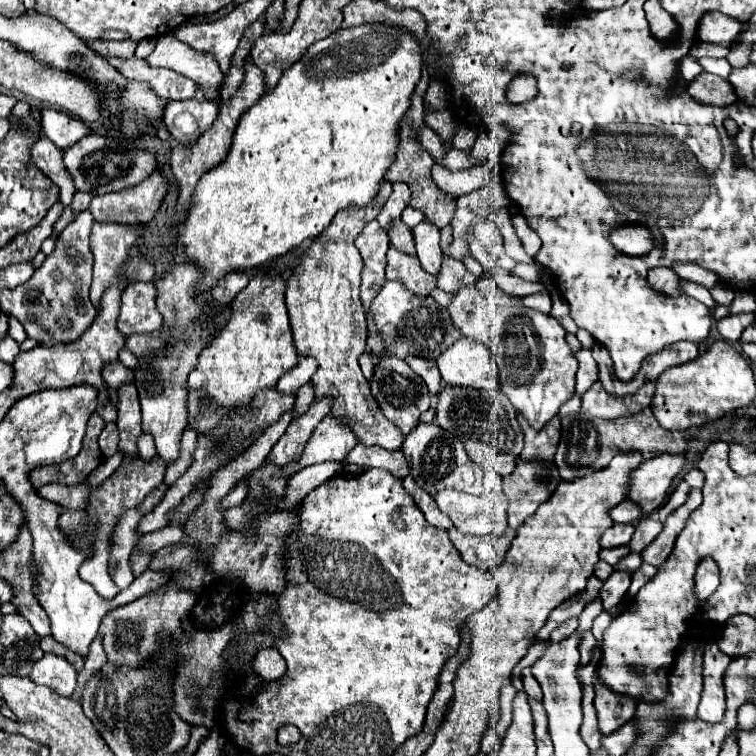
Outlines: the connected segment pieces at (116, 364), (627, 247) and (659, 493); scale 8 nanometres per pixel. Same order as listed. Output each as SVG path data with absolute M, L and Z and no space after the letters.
M119 360L107 364L103 369L103 379L110 388L119 388L125 383L134 381L133 371L125 367Z
M623 225L611 231L611 243L615 245L615 249L619 249L621 253L627 255L647 255L651 249L655 249L657 241L651 233L649 227L645 225Z
M659 455L641 463L639 469L631 471L627 497L641 509L643 515L649 515L663 503L673 477L683 469L683 465L685 459L679 455Z

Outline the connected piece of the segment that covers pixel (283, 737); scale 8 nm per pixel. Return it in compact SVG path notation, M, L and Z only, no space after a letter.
M284 725L278 731L277 740L281 745L296 743L302 739L302 735L297 727Z

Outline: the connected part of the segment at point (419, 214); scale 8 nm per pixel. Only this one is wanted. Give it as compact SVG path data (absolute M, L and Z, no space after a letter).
M407 207L401 219L405 221L405 225L407 225L407 227L411 227L411 229L413 229L417 223L421 223L421 221L423 221L423 211L415 211L413 207Z

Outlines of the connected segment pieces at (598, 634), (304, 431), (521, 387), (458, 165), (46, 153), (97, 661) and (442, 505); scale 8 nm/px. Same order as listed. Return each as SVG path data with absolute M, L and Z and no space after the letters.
M603 611L603 613L595 619L591 633L595 635L595 639L597 639L597 641L601 641L601 639L603 639L603 631L609 627L609 623L611 623L611 617L609 617L609 613L607 613L607 611Z
M321 399L321 401L311 403L309 411L303 417L295 419L287 427L285 435L275 443L275 447L269 453L269 459L273 463L283 465L283 467L287 467L287 463L297 463L305 445L307 445L307 441L311 439L317 423L329 413L329 409L331 409L329 399Z
M501 307L491 319L491 337L499 339L495 365L499 371L501 391L533 429L541 429L559 407L575 393L577 359L565 341L567 331L557 319L527 307Z
M449 149L443 157L443 165L451 171L459 171L459 169L467 169L471 167L471 151L455 151L455 149Z
M41 135L41 139L35 141L35 147L31 147L31 163L35 163L35 167L39 167L59 187L59 201L69 205L75 187L71 175L67 175L67 169L63 167L61 149L57 149L45 135Z
M98 632L95 639L91 643L89 647L89 654L85 659L85 667L83 667L83 671L79 673L79 677L77 677L77 689L75 689L75 693L73 693L73 699L81 699L81 691L83 691L83 683L95 673L95 671L99 671L101 667L103 667L103 663L105 663L105 651L103 649L103 635Z
M493 473L489 475L487 481L489 481L489 491L479 497L455 489L443 489L435 497L439 509L447 513L453 525L465 535L501 535L507 529L507 497L501 491L501 477Z

